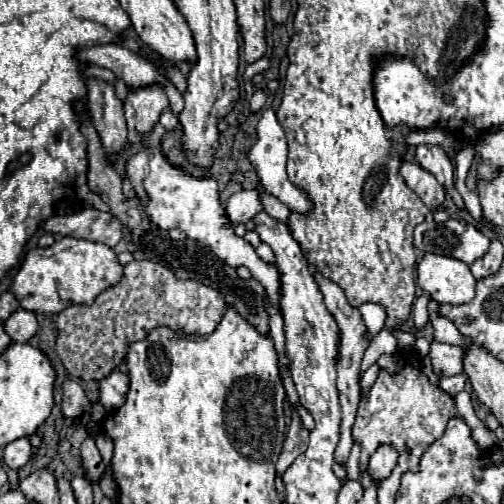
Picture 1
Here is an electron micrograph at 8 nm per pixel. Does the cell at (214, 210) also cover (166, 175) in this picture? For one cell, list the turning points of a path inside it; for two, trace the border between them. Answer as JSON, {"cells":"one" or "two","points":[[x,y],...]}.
{"cells":"one","points":[[206,201]]}

